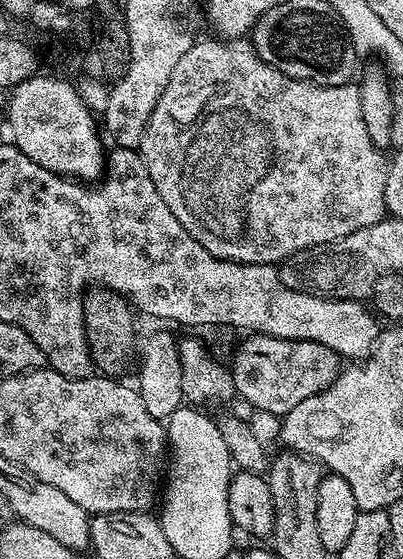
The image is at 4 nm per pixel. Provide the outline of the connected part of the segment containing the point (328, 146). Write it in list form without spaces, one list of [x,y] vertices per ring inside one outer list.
[[[213,38],[191,43],[188,54],[180,58],[176,70],[172,70],[172,78],[168,78],[168,86],[164,86],[164,94],[156,102],[152,116],[148,118],[148,126],[142,135],[140,151],[144,166],[148,166],[148,174],[152,182],[156,182],[156,190],[160,190],[160,198],[168,205],[168,210],[176,214],[180,226],[204,246],[216,258],[231,260],[241,264],[281,265],[296,252],[306,248],[315,248],[321,244],[331,244],[334,240],[344,238],[356,230],[364,230],[364,226],[372,226],[383,219],[387,213],[384,202],[384,182],[386,181],[387,157],[383,149],[377,148],[368,138],[368,126],[364,126],[364,114],[360,114],[360,94],[358,84],[351,82],[340,86],[324,86],[314,84],[311,80],[297,80],[264,62],[254,52],[254,45],[246,38]]]

